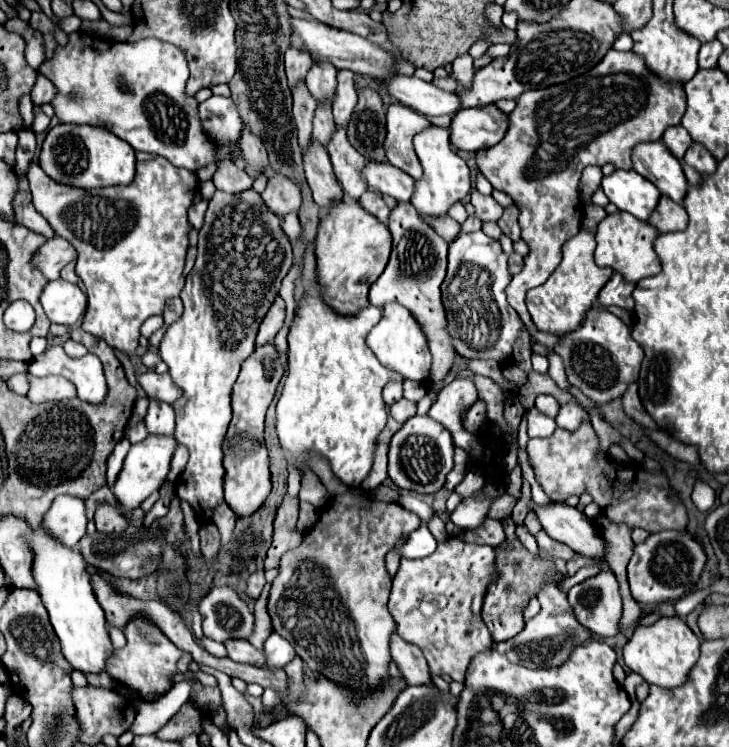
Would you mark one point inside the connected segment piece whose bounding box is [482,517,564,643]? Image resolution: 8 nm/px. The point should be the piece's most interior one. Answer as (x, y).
(520, 575)

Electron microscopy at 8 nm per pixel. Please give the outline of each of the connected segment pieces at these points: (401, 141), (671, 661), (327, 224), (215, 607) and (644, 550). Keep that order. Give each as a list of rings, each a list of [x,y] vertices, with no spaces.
[[[392,103],[388,107],[386,119],[388,119],[386,121],[388,137],[384,139],[384,149],[386,149],[388,163],[406,171],[414,179],[420,179],[422,169],[420,169],[420,161],[412,147],[412,137],[420,129],[426,129],[430,125],[430,121],[424,115],[416,113],[414,109],[410,109],[402,103]]]
[[[662,617],[654,625],[636,627],[624,645],[624,663],[634,673],[642,675],[650,685],[680,687],[688,681],[690,669],[700,657],[700,639],[680,617]]]
[[[334,201],[332,209],[320,219],[316,235],[318,279],[324,285],[322,299],[342,315],[354,315],[368,307],[368,289],[382,275],[392,251],[388,227],[372,217],[358,201]]]
[[[226,587],[212,589],[198,605],[204,635],[226,643],[230,639],[248,639],[254,631],[254,615],[236,591]]]
[[[678,531],[652,533],[646,541],[634,545],[632,559],[628,563],[628,583],[632,597],[644,605],[660,605],[664,601],[674,601],[690,593],[690,587],[698,581],[706,563],[702,547],[692,535],[682,535]]]

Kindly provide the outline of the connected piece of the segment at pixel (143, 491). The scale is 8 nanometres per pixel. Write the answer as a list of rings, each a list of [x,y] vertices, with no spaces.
[[[148,435],[144,441],[130,447],[130,453],[124,459],[124,467],[120,471],[120,477],[116,479],[112,491],[124,511],[138,509],[140,503],[154,491],[160,489],[160,485],[166,481],[166,475],[170,471],[170,459],[174,455],[178,441],[172,435]]]

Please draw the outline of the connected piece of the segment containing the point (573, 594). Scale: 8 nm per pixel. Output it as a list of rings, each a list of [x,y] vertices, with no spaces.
[[[610,569],[574,585],[568,591],[568,601],[574,607],[578,621],[600,637],[618,635],[618,621],[622,615],[622,599],[618,581]]]

